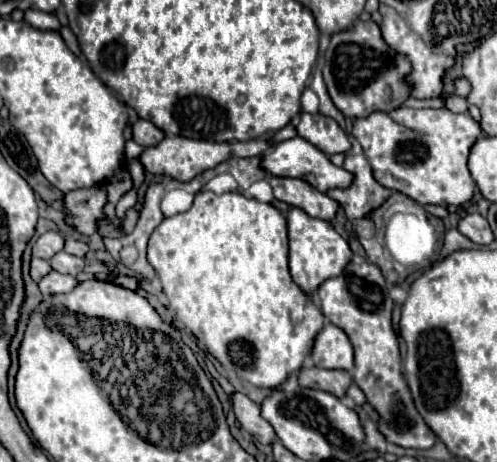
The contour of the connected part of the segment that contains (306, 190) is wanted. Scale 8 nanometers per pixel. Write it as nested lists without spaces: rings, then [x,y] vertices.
[[[269,175],[269,185],[273,189],[275,199],[289,203],[293,207],[303,209],[311,217],[319,219],[333,219],[339,205],[329,195],[317,191],[313,185],[309,185],[303,179],[291,179],[291,177],[273,177]]]

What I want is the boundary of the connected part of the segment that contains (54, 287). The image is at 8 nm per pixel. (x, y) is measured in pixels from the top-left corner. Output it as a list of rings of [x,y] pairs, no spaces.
[[[57,271],[47,273],[41,281],[39,281],[39,289],[41,293],[47,295],[55,295],[55,293],[69,293],[73,287],[77,285],[77,279],[71,275],[63,275]]]

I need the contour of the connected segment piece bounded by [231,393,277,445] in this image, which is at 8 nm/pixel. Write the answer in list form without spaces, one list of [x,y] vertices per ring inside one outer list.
[[[235,393],[231,397],[231,401],[233,401],[233,411],[237,415],[237,421],[241,423],[241,427],[245,431],[249,431],[263,445],[273,445],[277,441],[277,435],[275,435],[273,427],[261,417],[259,405],[255,405],[243,393]]]

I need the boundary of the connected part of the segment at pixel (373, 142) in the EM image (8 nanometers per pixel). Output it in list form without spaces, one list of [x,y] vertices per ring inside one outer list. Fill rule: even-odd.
[[[395,109],[389,113],[375,111],[365,119],[355,119],[353,125],[353,137],[361,143],[365,157],[369,159],[373,167],[373,177],[387,189],[399,191],[419,205],[457,205],[463,207],[471,201],[475,193],[475,181],[469,175],[467,169],[467,157],[473,141],[481,135],[481,127],[477,121],[471,119],[469,113],[457,115],[449,109]]]

